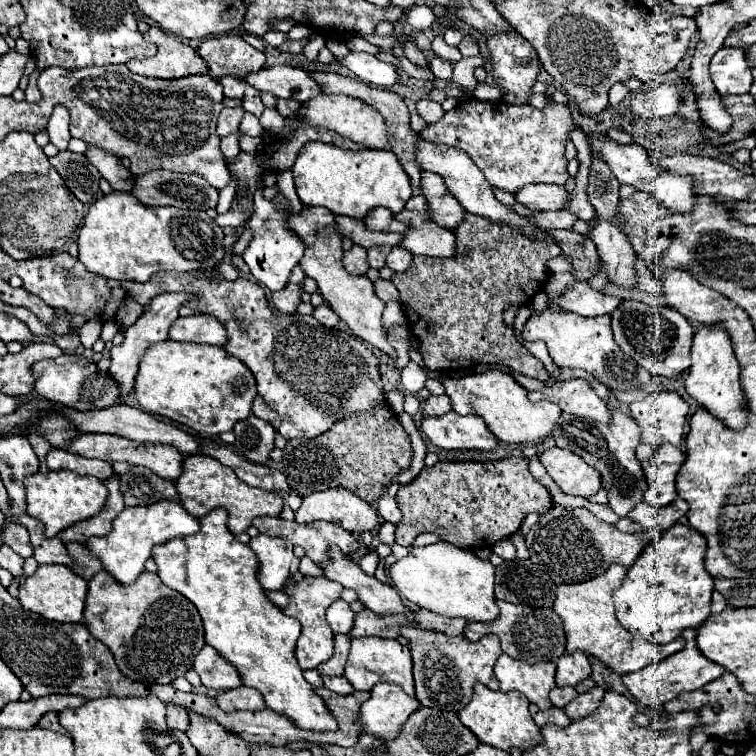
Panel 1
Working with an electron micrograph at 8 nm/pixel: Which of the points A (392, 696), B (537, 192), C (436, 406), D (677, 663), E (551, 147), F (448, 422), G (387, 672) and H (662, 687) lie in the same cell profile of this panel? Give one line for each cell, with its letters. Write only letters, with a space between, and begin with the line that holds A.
A
B
C
D H
E
F
G

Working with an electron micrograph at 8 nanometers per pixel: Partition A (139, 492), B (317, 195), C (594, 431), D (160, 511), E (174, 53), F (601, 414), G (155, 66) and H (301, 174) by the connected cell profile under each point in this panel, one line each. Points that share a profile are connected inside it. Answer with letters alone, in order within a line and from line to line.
A
B H
C
D
E G
F

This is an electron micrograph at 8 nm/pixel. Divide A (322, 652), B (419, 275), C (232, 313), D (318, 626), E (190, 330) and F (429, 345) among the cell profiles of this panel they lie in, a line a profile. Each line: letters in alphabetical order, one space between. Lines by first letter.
A D
B F
C
E

